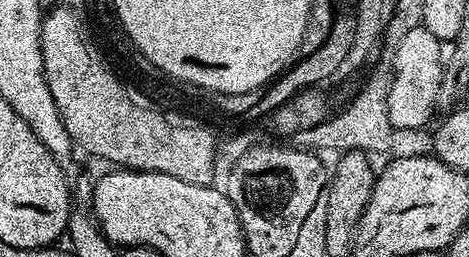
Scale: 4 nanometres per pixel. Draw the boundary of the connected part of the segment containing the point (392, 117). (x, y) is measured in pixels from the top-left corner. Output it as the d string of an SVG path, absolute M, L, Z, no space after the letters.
M417 25L400 39L394 60L394 78L388 91L388 119L395 130L422 129L429 123L430 116L438 109L443 68L444 45L432 31Z

